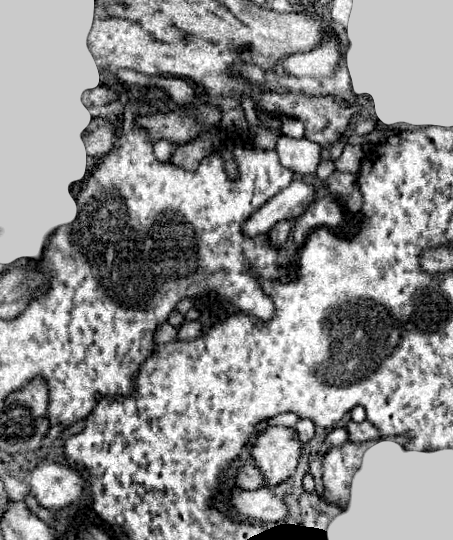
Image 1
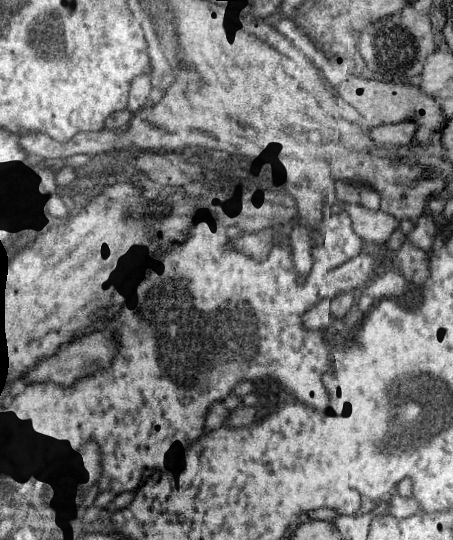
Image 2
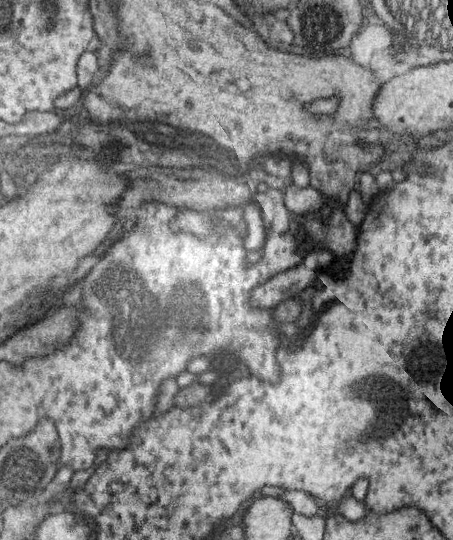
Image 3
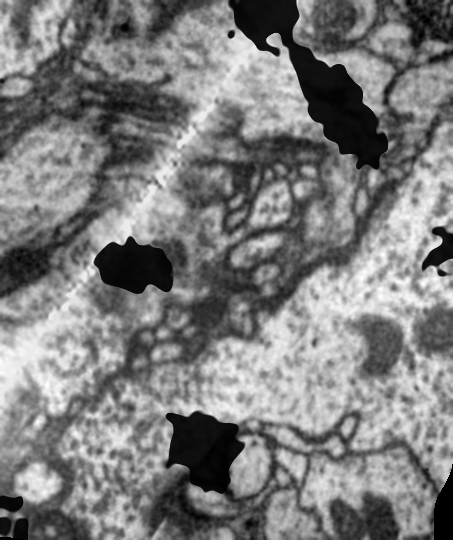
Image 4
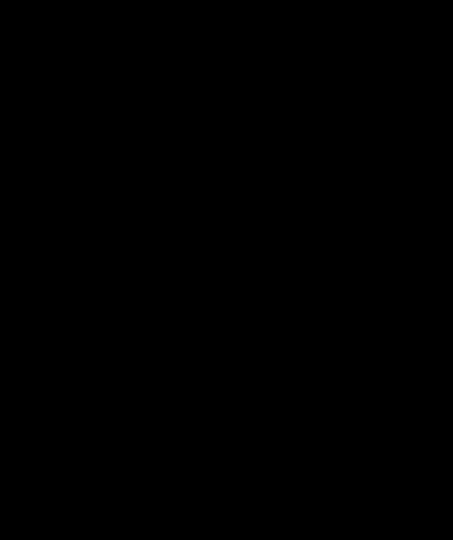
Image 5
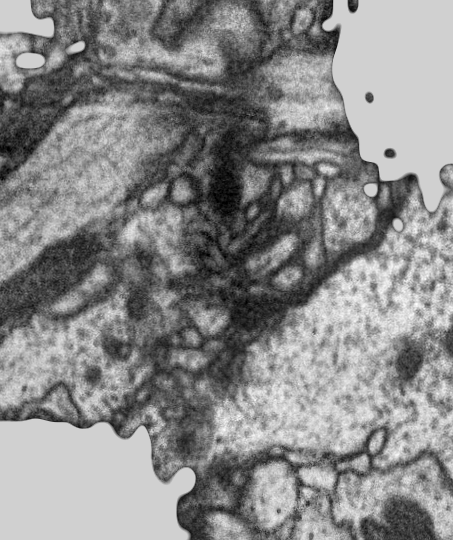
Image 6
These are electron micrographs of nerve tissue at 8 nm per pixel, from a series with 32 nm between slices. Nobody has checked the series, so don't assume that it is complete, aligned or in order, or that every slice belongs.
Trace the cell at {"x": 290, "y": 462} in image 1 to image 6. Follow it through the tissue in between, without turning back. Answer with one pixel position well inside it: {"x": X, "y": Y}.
{"x": 272, "y": 491}

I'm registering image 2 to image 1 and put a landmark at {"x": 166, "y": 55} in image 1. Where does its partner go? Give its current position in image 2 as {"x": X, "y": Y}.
{"x": 247, "y": 138}

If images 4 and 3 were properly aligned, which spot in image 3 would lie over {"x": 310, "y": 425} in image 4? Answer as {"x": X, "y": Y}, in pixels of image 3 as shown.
{"x": 322, "y": 489}

